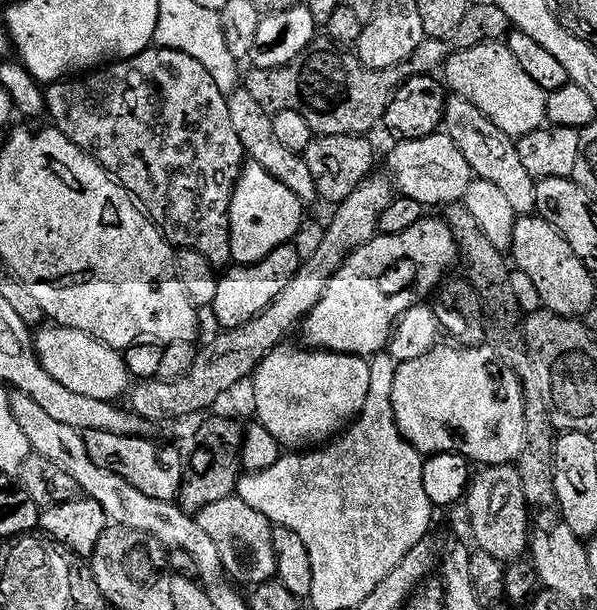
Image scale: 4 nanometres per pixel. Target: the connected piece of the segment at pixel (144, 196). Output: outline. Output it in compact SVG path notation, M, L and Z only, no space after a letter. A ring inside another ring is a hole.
M151 46L131 60L119 60L81 78L59 80L45 93L53 127L85 148L134 197L169 244L178 250L204 254L215 270L231 263L230 203L248 157L240 138L236 138L232 118L228 118L227 93L212 82L212 74L196 58Z

